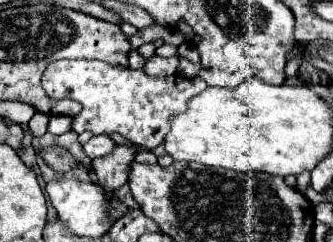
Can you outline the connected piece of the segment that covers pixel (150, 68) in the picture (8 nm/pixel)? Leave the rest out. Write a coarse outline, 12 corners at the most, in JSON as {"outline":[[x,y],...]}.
{"outline":[[155,55],[143,67],[149,77],[175,75],[179,57]]}

